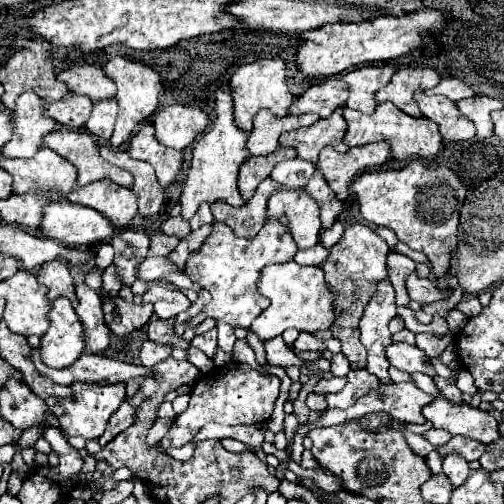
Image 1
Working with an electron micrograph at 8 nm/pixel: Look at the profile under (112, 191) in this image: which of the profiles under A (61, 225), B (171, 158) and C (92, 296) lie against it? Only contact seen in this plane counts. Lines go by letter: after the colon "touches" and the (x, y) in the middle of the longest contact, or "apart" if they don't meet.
A: touches (96, 210)
B: apart
C: apart

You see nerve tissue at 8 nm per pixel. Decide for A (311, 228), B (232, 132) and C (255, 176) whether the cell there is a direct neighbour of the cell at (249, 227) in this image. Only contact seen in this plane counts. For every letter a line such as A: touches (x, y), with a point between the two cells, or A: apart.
A: touches (266, 203)
B: touches (228, 204)
C: touches (257, 186)

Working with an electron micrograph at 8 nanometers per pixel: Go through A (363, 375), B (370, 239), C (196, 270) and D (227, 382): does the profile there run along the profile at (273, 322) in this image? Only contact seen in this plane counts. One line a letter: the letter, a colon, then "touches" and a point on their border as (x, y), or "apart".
A: apart
B: touches (332, 294)
C: touches (262, 294)
D: apart

